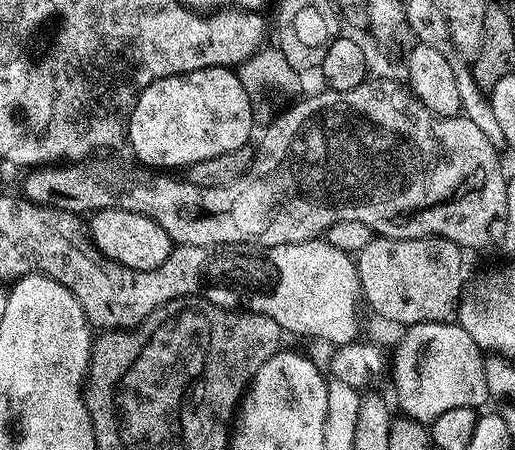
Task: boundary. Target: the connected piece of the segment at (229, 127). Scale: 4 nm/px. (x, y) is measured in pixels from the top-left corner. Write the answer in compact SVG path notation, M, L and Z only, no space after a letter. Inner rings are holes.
M223 65L159 79L137 94L137 102L129 113L128 148L133 148L142 166L154 165L157 171L181 171L205 159L215 159L215 155L227 155L227 151L249 145L249 136L253 133L253 101L248 92L240 76Z

